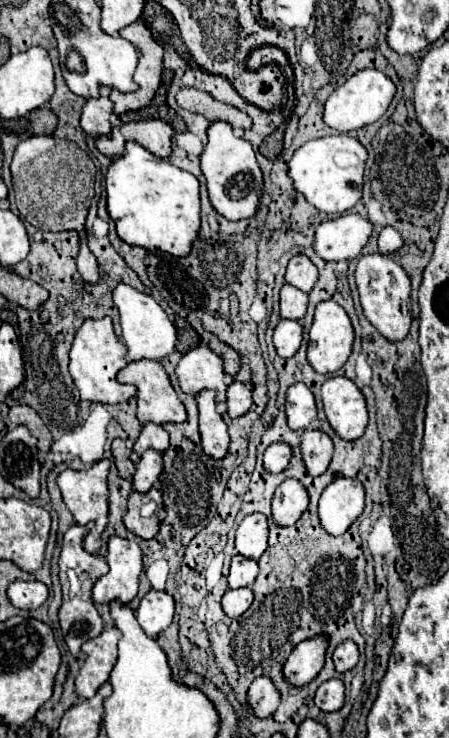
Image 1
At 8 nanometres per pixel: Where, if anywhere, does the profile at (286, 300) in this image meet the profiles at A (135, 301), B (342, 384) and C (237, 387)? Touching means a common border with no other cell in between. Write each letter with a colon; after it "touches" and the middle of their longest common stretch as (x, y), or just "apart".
A: apart
B: apart
C: apart

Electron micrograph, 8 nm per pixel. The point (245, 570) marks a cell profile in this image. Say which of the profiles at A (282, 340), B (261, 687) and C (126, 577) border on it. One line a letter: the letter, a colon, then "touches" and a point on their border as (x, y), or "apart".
A: apart
B: apart
C: apart

